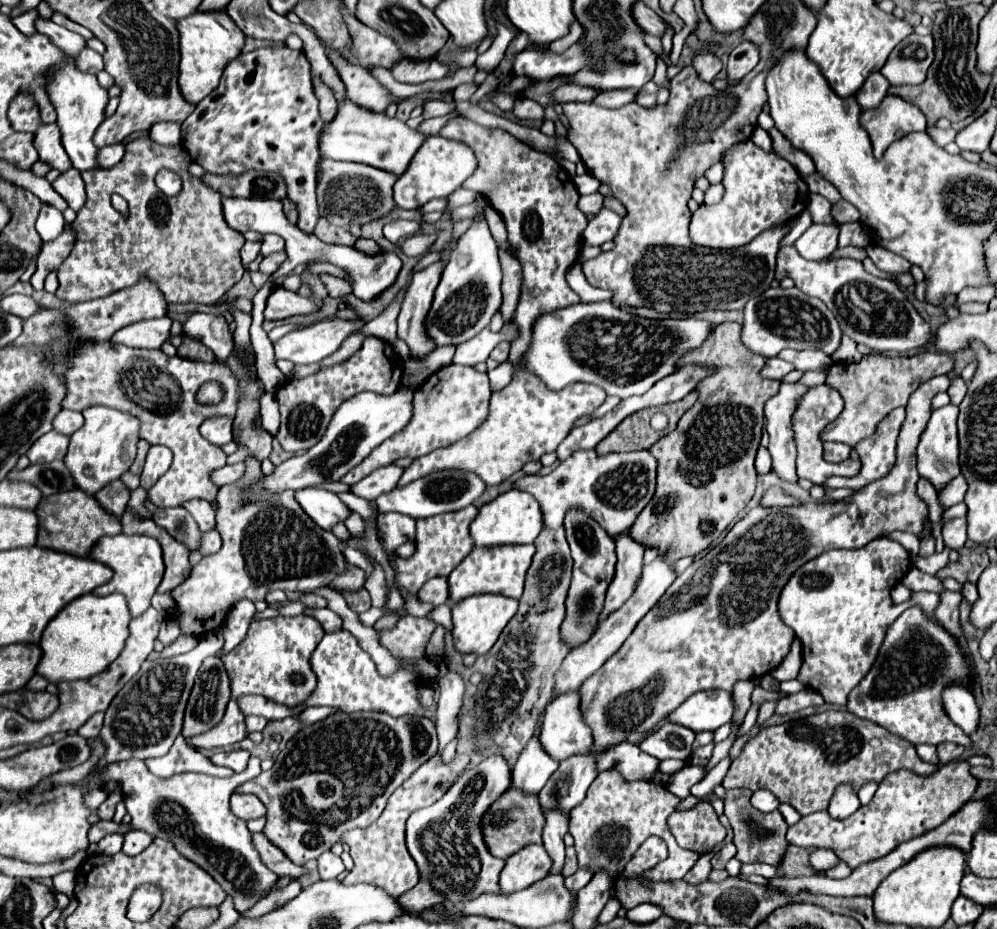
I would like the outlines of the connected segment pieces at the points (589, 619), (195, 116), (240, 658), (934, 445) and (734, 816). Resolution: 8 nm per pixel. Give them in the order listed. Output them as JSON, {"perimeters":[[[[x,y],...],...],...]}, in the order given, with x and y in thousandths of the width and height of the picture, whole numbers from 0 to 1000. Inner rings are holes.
{"perimeters":[[[[582,549],[570,551],[570,558],[566,560],[566,568],[568,568],[568,579],[576,601],[576,616],[574,616],[574,629],[568,642],[568,663],[562,674],[562,687],[572,698],[578,698],[590,691],[590,687],[594,687],[594,682],[600,676],[600,667],[606,654],[606,637],[610,635],[618,614],[618,592],[616,592],[618,588],[616,588],[616,579],[612,579],[600,566],[600,562],[596,562]]],[[[273,47],[247,58],[243,56],[227,71],[219,95],[199,110],[195,121],[183,131],[183,157],[209,187],[241,189],[249,183],[281,187],[287,196],[289,213],[299,224],[299,245],[303,250],[315,250],[321,235],[317,222],[317,179],[321,172],[319,142],[323,133],[325,129],[321,127],[319,105],[313,90],[313,73],[307,58],[285,47]]],[[[277,663],[273,667],[255,667],[249,676],[245,691],[223,708],[233,734],[233,751],[245,747],[261,747],[289,762],[303,760],[309,753],[309,747],[317,743],[317,726],[313,726],[311,706],[313,700],[317,700],[323,685],[325,685],[323,672],[317,665],[309,663],[297,665]],[[295,723],[301,723],[307,730],[305,736],[301,738],[291,736],[289,730]]],[[[954,434],[937,441],[921,478],[921,508],[931,515],[939,527],[963,510],[959,448],[961,437]]],[[[730,850],[728,859],[726,859],[726,876],[732,883],[734,891],[736,891],[736,909],[740,913],[738,924],[744,930],[752,930],[752,928],[760,928],[762,926],[762,917],[766,917],[766,913],[772,909],[772,930],[780,930],[784,926],[784,919],[790,911],[786,898],[790,893],[790,887],[786,885],[786,878],[776,872],[772,876],[764,876],[762,872],[758,872],[752,865],[752,850]]]]}

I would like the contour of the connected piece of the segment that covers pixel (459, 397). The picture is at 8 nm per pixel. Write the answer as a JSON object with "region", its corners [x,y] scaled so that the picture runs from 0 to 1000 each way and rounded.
{"region":[[[451,392],[447,396],[441,396],[435,400],[427,411],[417,420],[415,424],[415,448],[411,456],[397,469],[383,476],[363,499],[353,504],[343,519],[353,523],[361,519],[365,512],[369,512],[373,506],[381,502],[389,502],[399,493],[421,493],[425,489],[431,489],[437,482],[451,480],[459,476],[461,471],[469,469],[473,463],[477,463],[485,450],[489,448],[490,431],[493,424],[489,403],[477,400],[471,394],[459,394]]]}

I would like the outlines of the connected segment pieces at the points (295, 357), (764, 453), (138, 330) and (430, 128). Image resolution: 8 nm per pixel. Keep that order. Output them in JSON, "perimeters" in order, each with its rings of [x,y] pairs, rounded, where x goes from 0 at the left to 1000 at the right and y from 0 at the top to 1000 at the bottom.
{"perimeters":[[[[331,342],[317,347],[315,351],[291,357],[279,368],[275,368],[276,385],[291,388],[295,392],[317,392],[327,383],[335,381],[343,372],[343,368],[363,351],[363,342]]],[[[760,482],[760,489],[758,489],[758,506],[760,510],[768,510],[774,506],[774,495],[772,495],[772,489],[768,482]]],[[[169,340],[154,342],[154,344],[142,344],[142,347],[120,353],[112,362],[112,368],[126,370],[132,375],[160,375],[166,366],[177,364],[171,360],[171,349],[173,344]]],[[[455,118],[455,121],[451,121],[449,125],[443,125],[443,127],[431,127],[431,129],[425,129],[421,136],[419,136],[419,140],[421,140],[421,144],[425,144],[427,149],[429,146],[437,146],[439,142],[441,142],[441,138],[453,127],[453,125],[457,125],[459,121]]]]}

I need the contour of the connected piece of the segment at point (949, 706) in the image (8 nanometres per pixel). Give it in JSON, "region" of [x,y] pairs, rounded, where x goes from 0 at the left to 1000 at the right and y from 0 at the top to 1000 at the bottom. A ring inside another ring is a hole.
{"region":[[[955,736],[947,745],[947,762],[955,777],[963,781],[971,792],[981,788],[983,781],[983,762],[971,741],[963,736]]]}

